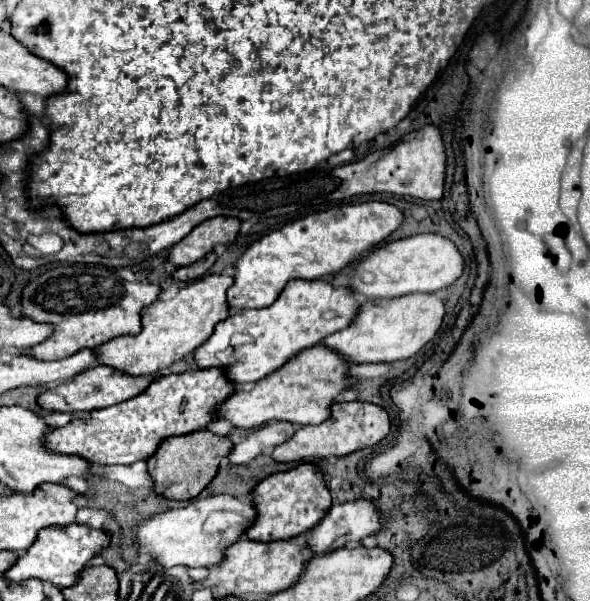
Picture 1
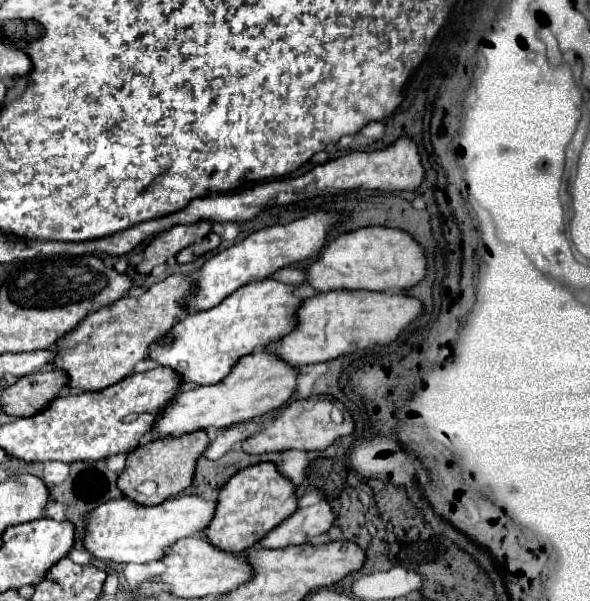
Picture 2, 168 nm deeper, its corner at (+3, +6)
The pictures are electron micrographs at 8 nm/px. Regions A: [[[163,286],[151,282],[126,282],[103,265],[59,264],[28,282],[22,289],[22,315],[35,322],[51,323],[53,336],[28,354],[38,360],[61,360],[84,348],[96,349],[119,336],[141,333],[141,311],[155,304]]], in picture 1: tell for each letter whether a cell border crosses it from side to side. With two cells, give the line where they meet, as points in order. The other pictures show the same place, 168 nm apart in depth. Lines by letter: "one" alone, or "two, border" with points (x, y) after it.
A: one

